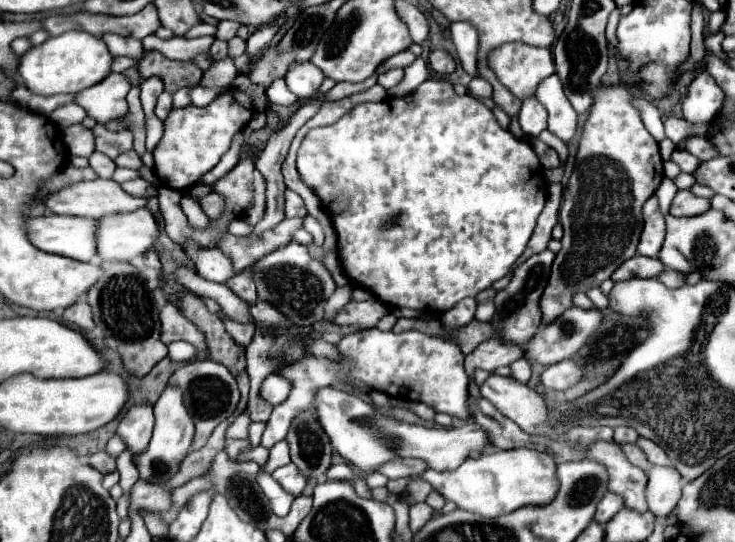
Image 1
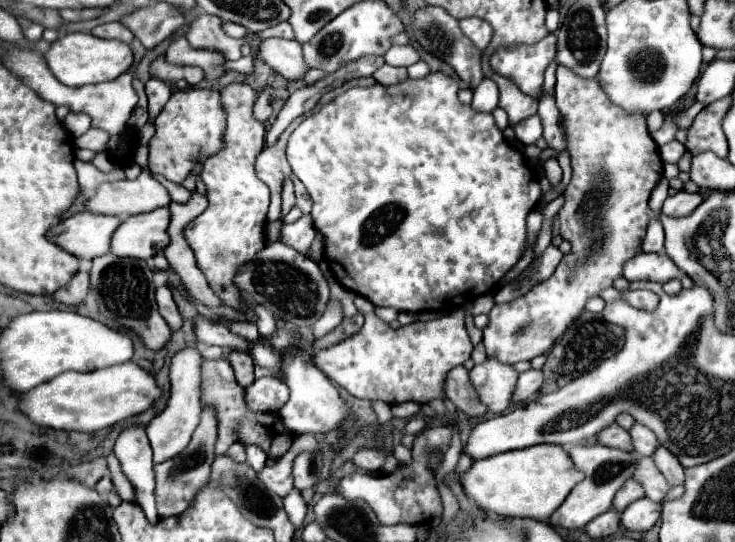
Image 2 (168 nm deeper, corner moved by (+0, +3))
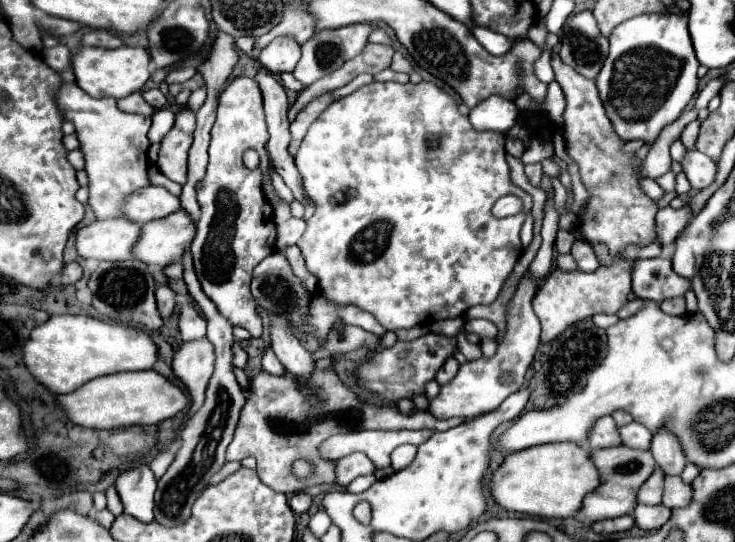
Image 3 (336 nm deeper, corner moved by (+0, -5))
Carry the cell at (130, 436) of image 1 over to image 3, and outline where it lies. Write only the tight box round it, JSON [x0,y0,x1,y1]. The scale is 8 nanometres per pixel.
[116,466,156,522]

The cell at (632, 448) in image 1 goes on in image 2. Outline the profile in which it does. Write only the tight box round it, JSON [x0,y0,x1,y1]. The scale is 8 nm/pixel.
[598,424,634,452]

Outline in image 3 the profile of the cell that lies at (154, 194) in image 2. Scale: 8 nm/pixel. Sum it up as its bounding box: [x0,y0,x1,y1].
[124,186,182,224]

